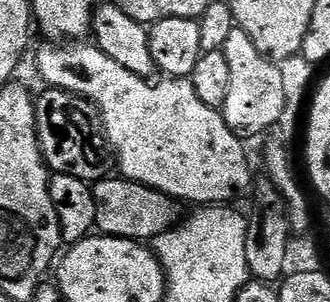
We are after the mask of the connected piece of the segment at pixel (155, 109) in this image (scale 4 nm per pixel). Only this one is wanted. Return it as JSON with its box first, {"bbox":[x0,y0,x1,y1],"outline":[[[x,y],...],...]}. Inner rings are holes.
{"bbox":[36,43,254,207],"outline":[[[60,43],[48,48],[52,49],[44,49],[36,57],[40,77],[45,81],[43,84],[77,93],[79,97],[96,104],[104,118],[104,133],[112,147],[121,178],[157,189],[180,203],[193,201],[196,207],[232,203],[235,197],[253,188],[254,180],[252,169],[248,166],[248,153],[244,150],[245,142],[234,131],[230,131],[221,110],[206,107],[206,103],[198,99],[198,91],[194,91],[191,80],[139,77],[134,75],[134,71],[126,71],[122,63],[114,63],[114,59],[110,59],[110,55],[106,55],[94,43]]]}

